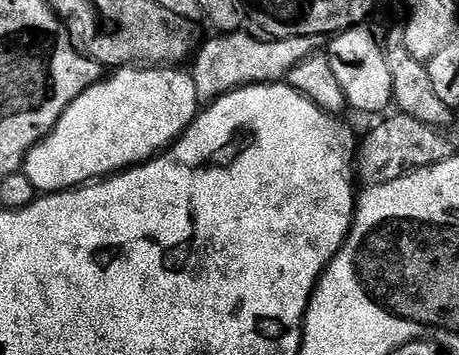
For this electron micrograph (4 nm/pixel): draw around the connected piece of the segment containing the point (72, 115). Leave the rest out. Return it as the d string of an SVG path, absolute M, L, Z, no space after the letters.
M131 66L117 69L107 80L102 80L99 84L83 87L82 92L70 103L64 111L62 117L58 119L58 124L48 133L44 139L38 141L38 145L26 156L24 171L28 182L34 187L35 193L49 194L51 192L66 192L70 188L81 188L83 184L89 184L96 180L104 180L108 176L114 176L118 172L125 172L127 168L135 168L137 164L144 164L148 160L166 151L175 140L185 134L187 126L198 117L200 111L200 101L196 94L193 75L189 71L181 72L183 69L178 66Z

